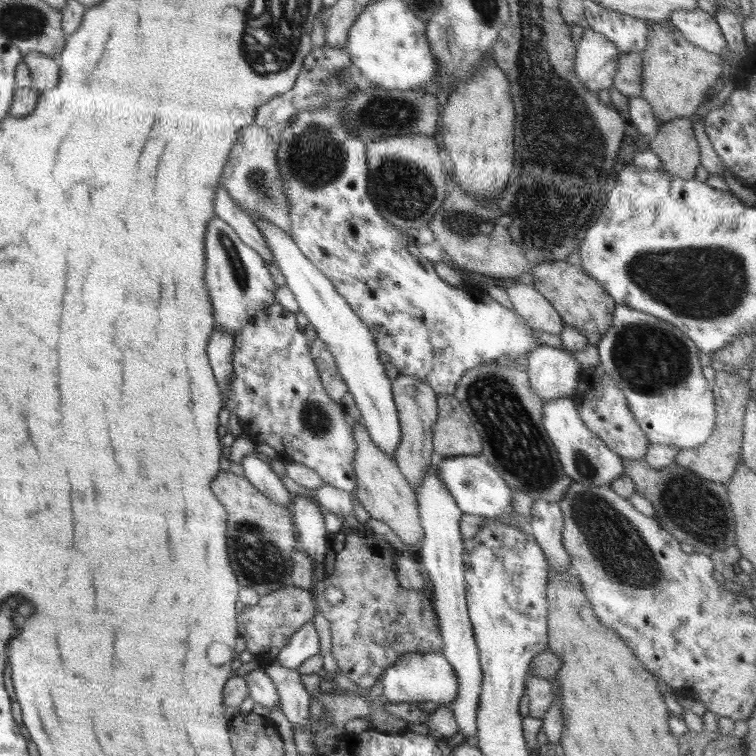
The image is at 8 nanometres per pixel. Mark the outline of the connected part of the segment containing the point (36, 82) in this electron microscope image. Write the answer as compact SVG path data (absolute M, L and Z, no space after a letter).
M26 52L22 61L28 65L32 77L32 84L29 86L35 91L53 89L60 78L60 69L57 57L51 57L42 53Z

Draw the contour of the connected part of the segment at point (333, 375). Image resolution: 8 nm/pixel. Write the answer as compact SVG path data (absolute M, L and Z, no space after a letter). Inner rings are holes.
M317 338L309 343L309 351L318 369L322 387L333 401L340 402L347 392L347 384L337 369L335 358L328 345Z

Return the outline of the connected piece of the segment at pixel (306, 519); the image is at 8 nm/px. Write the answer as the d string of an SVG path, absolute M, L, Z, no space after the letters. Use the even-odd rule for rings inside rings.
M293 495L291 498L293 523L297 540L312 562L323 562L329 548L330 534L324 524L324 510L314 500Z

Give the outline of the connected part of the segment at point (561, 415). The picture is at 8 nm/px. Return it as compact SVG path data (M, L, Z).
M572 396L542 401L541 414L544 430L557 450L564 472L574 482L587 490L591 487L608 485L624 473L621 456L610 450L604 441L584 425Z

